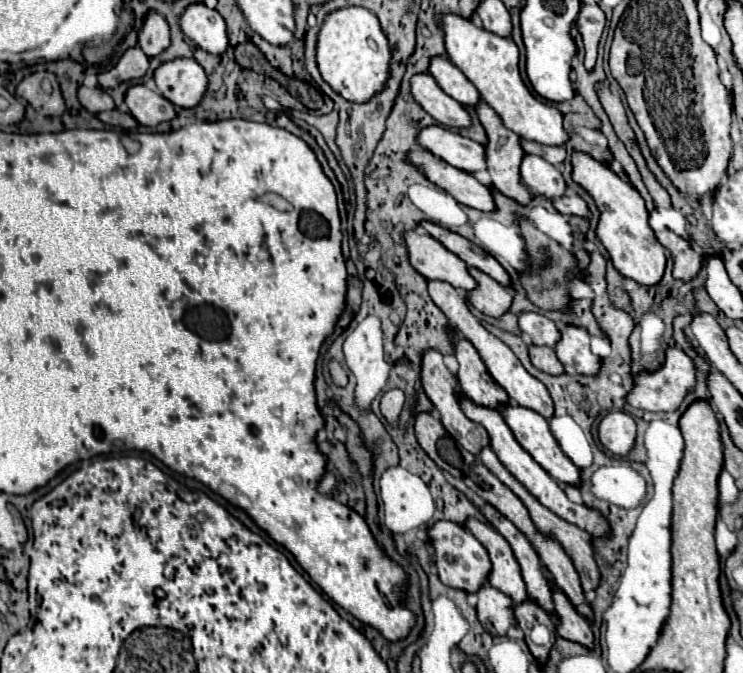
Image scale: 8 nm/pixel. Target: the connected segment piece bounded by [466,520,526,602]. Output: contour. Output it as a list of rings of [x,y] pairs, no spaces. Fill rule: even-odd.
[[[466,520],[466,528],[488,550],[492,564],[488,584],[498,588],[502,594],[510,596],[514,602],[526,600],[526,586],[510,544],[490,524],[482,524],[480,520]]]

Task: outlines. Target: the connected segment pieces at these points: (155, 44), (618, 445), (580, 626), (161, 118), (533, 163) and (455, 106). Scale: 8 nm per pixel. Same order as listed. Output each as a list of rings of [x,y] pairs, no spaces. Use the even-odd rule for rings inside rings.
[[[150,10],[144,18],[142,30],[138,34],[138,46],[144,50],[146,56],[156,56],[164,48],[170,46],[170,30],[162,14]]]
[[[610,412],[598,424],[598,438],[612,454],[626,456],[634,448],[636,422],[626,412]]]
[[[548,576],[548,582],[550,582],[550,590],[552,590],[552,600],[554,600],[554,618],[556,618],[556,632],[558,632],[558,636],[562,636],[566,640],[572,640],[572,642],[578,642],[578,644],[582,644],[586,648],[592,648],[594,636],[592,636],[588,620],[574,608],[574,604],[570,604],[570,598],[554,584],[554,580],[550,580],[550,576]]]
[[[134,84],[126,90],[124,98],[130,114],[142,124],[142,126],[156,126],[160,122],[168,122],[176,116],[172,104],[154,92],[146,84]]]
[[[526,154],[520,164],[520,178],[530,190],[534,190],[536,194],[550,198],[550,200],[562,196],[566,190],[564,178],[558,172],[558,168],[554,168],[554,164],[542,160],[542,156]]]
[[[426,72],[422,74],[414,74],[410,78],[410,92],[414,96],[414,100],[418,100],[418,104],[442,126],[448,128],[462,128],[462,126],[470,126],[470,116],[464,110],[464,106],[460,102],[456,102],[454,98],[450,98],[438,84],[436,80]]]

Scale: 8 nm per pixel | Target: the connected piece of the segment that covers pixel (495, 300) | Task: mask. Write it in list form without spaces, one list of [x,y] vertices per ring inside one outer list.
[[[470,268],[470,276],[474,276],[476,280],[476,288],[466,292],[470,304],[488,316],[502,316],[512,304],[510,290],[498,284],[488,274],[480,272],[478,268]]]

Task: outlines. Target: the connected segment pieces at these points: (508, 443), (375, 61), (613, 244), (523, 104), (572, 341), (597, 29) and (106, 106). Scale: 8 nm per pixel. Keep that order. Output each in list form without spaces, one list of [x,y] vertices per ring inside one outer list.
[[[458,394],[458,404],[462,404],[462,410],[466,412],[466,416],[468,416],[470,420],[474,420],[476,424],[482,424],[482,426],[486,428],[486,432],[488,432],[488,436],[490,436],[490,446],[492,446],[492,450],[496,452],[496,456],[500,458],[500,462],[508,468],[508,472],[510,472],[534,498],[540,500],[540,504],[544,504],[546,508],[550,508],[550,510],[552,510],[554,514],[558,514],[560,518],[564,518],[564,520],[568,520],[568,522],[580,526],[582,530],[586,530],[586,532],[592,534],[592,536],[606,536],[606,534],[608,534],[608,522],[606,522],[596,510],[590,510],[590,508],[586,508],[584,504],[578,506],[578,504],[570,502],[568,496],[564,494],[564,490],[558,486],[558,482],[552,480],[550,474],[516,442],[514,434],[510,432],[510,428],[506,426],[506,422],[502,420],[502,416],[500,416],[496,410],[486,408],[486,406],[480,406],[480,404],[474,404],[472,400],[468,400],[468,398],[462,396],[462,394]]]
[[[346,6],[330,12],[318,32],[316,64],[322,78],[350,102],[366,102],[380,92],[388,78],[390,48],[378,18],[360,6]]]
[[[574,150],[570,152],[570,156],[572,156],[572,180],[592,196],[596,208],[600,210],[596,238],[608,250],[614,268],[622,276],[632,278],[638,284],[656,284],[664,274],[666,250],[656,240],[652,228],[648,226],[648,210],[638,190],[626,180],[622,180],[604,162],[592,158],[590,154]]]
[[[452,12],[440,18],[440,26],[444,30],[448,60],[476,86],[482,100],[490,104],[490,108],[494,108],[508,130],[526,140],[548,146],[562,146],[568,140],[568,134],[562,126],[562,114],[554,106],[544,104],[536,96],[532,96],[522,82],[518,72],[518,46],[510,36],[494,36],[494,32],[486,32],[472,20]]]
[[[566,324],[560,330],[560,340],[554,346],[558,360],[570,374],[596,374],[600,358],[590,352],[590,336],[584,328]]]
[[[582,4],[574,26],[578,28],[582,42],[584,42],[584,50],[586,50],[584,64],[588,70],[594,68],[596,52],[598,52],[598,40],[602,36],[604,24],[606,24],[606,18],[604,18],[604,12],[600,10],[598,4]]]
[[[80,86],[78,88],[78,100],[92,114],[98,114],[102,110],[112,110],[114,108],[114,100],[102,88],[86,88],[86,86]]]

